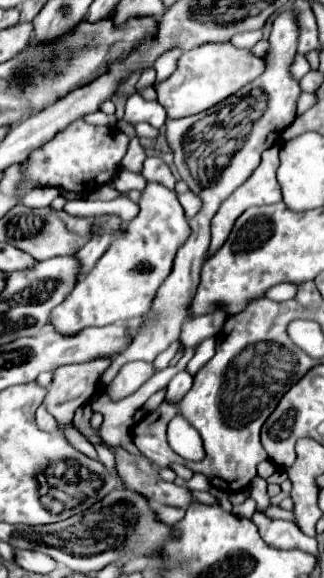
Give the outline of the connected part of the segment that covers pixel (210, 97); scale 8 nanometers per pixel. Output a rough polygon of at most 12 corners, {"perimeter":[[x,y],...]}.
{"perimeter":[[231,42],[183,52],[155,82],[167,118],[199,114],[265,68]]}

